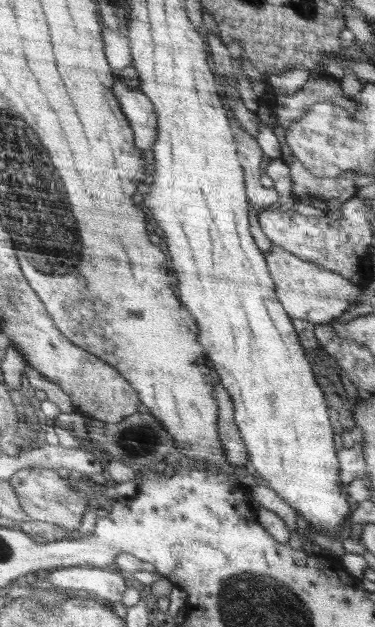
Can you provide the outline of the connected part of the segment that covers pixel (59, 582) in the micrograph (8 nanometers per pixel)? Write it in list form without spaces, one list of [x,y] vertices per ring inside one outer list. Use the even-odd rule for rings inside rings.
[[[89,564],[55,568],[42,573],[40,581],[48,581],[60,589],[84,589],[117,606],[120,606],[126,588],[124,578],[118,575],[117,569]]]

